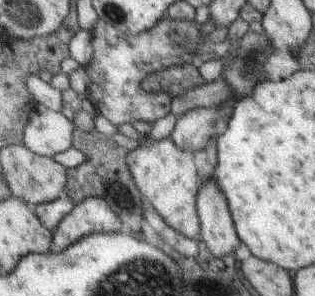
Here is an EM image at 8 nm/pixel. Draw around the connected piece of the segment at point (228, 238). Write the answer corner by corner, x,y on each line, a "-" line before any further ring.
215,179
201,182
197,196
197,213
200,219
200,238
217,259
234,256
241,240
235,231
225,196
219,192

